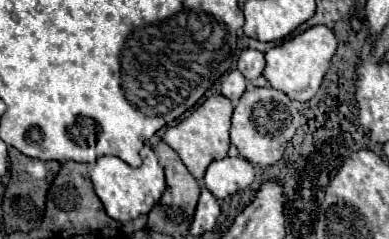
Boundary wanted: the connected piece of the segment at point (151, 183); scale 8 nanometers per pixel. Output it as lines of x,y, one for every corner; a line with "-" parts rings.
143,147
141,149
141,159
143,165
133,169
129,167
125,161
121,161
119,157
99,157
93,171
91,171
91,181
95,185
95,193
101,199
107,215
111,219
117,221
131,221
137,219
139,215
147,215
153,205
159,203
163,191
165,191
165,175
164,170
159,163
155,153
151,151
151,147

